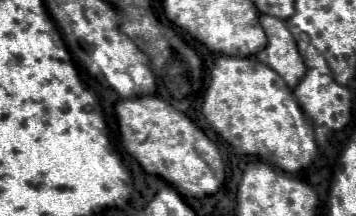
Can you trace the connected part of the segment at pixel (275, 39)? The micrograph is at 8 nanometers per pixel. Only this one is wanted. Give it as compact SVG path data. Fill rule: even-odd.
M261 16L261 26L267 34L267 46L257 54L257 60L273 68L289 88L295 88L305 76L307 66L297 50L295 38L283 20L275 16Z

